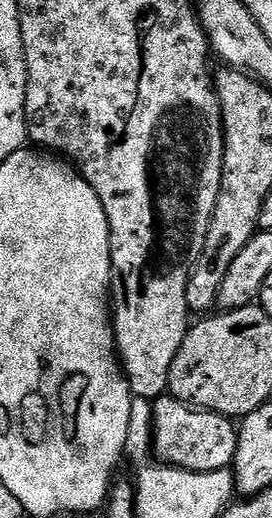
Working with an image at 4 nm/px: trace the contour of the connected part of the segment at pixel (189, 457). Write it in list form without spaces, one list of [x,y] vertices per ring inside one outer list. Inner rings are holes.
[[[164,396],[154,399],[151,411],[153,420],[153,449],[155,457],[178,470],[192,470],[198,474],[226,470],[235,461],[239,432],[236,423],[223,414],[192,408],[177,398]]]

